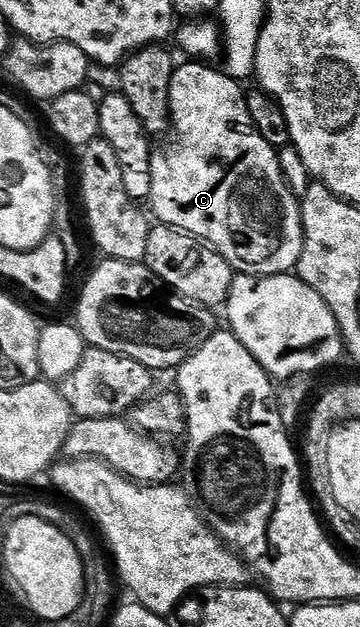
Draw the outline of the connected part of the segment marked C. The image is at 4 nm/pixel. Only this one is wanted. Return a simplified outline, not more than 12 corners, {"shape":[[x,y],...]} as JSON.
{"shape":[[184,61],[151,214],[241,275],[302,257],[300,199],[246,91]]}

